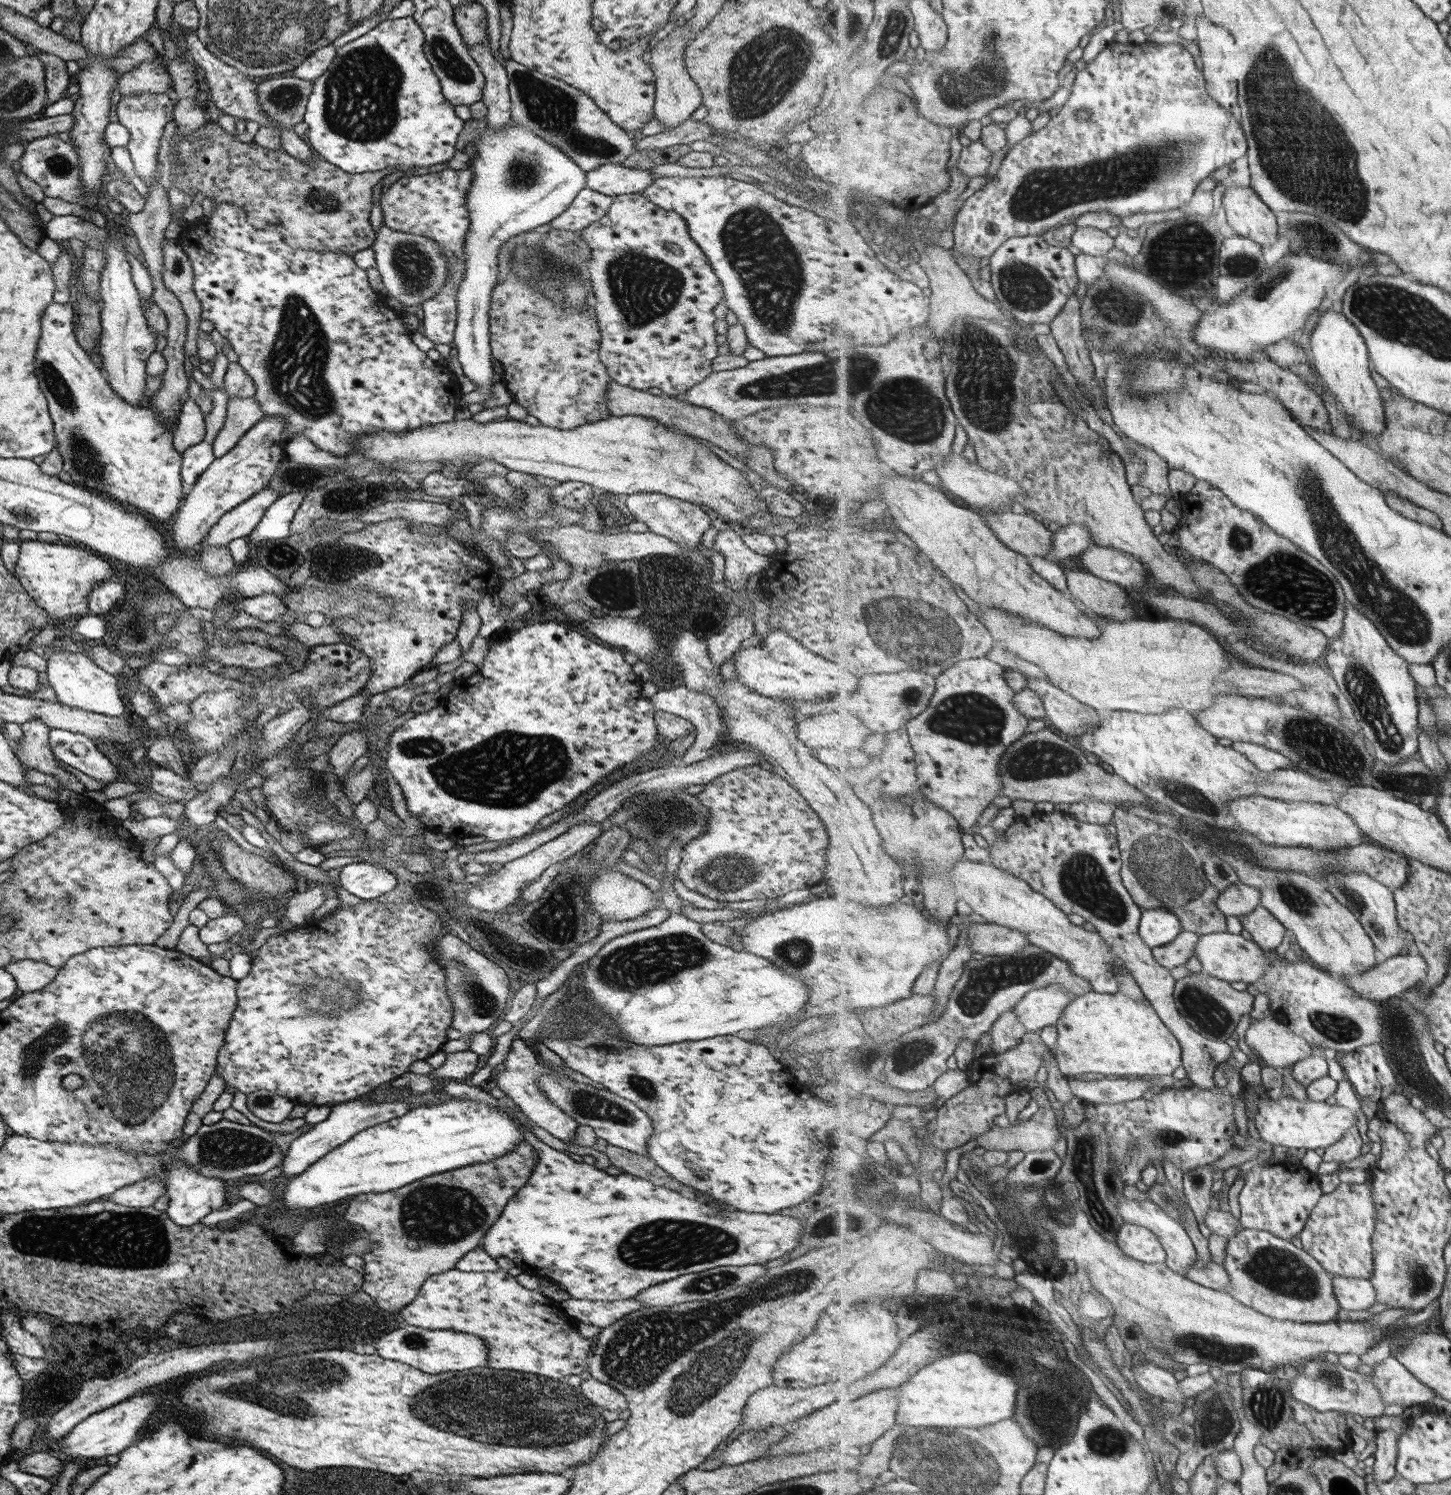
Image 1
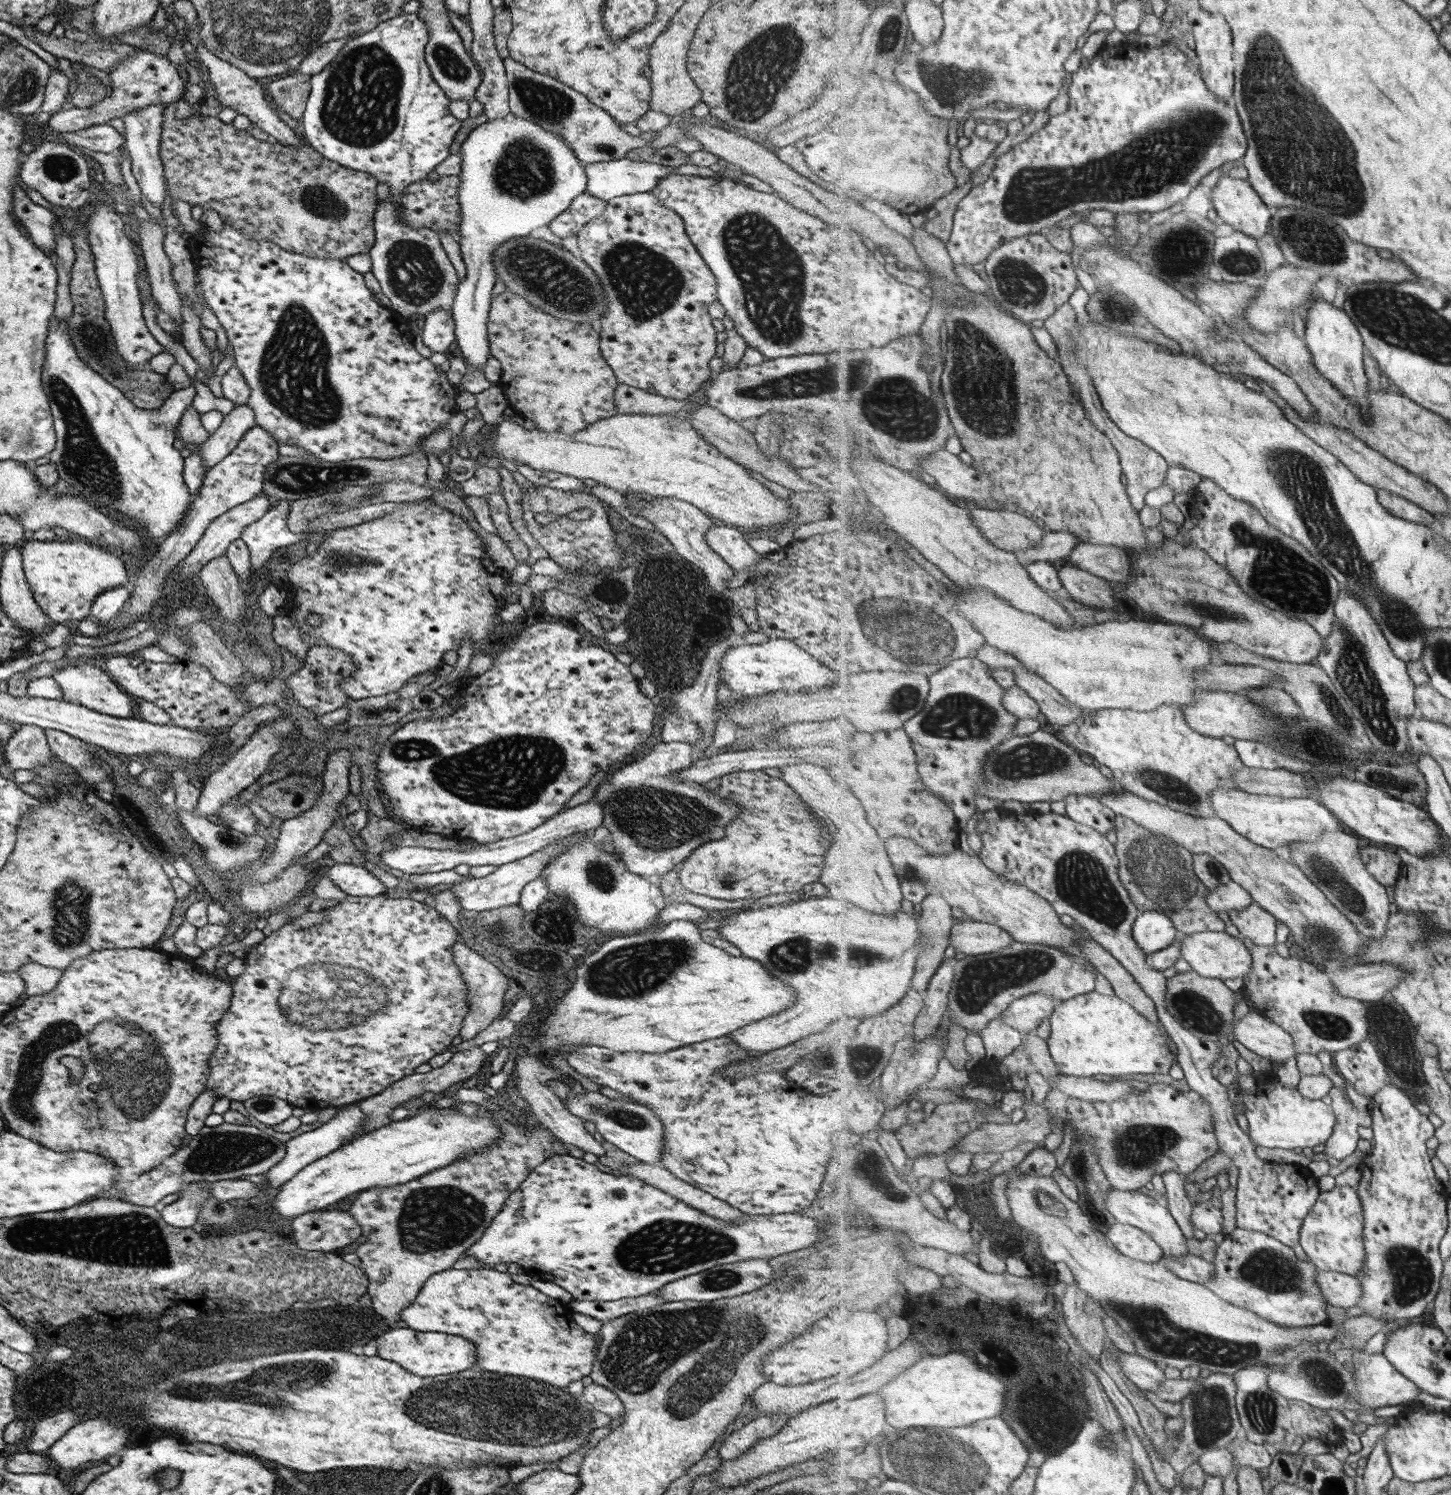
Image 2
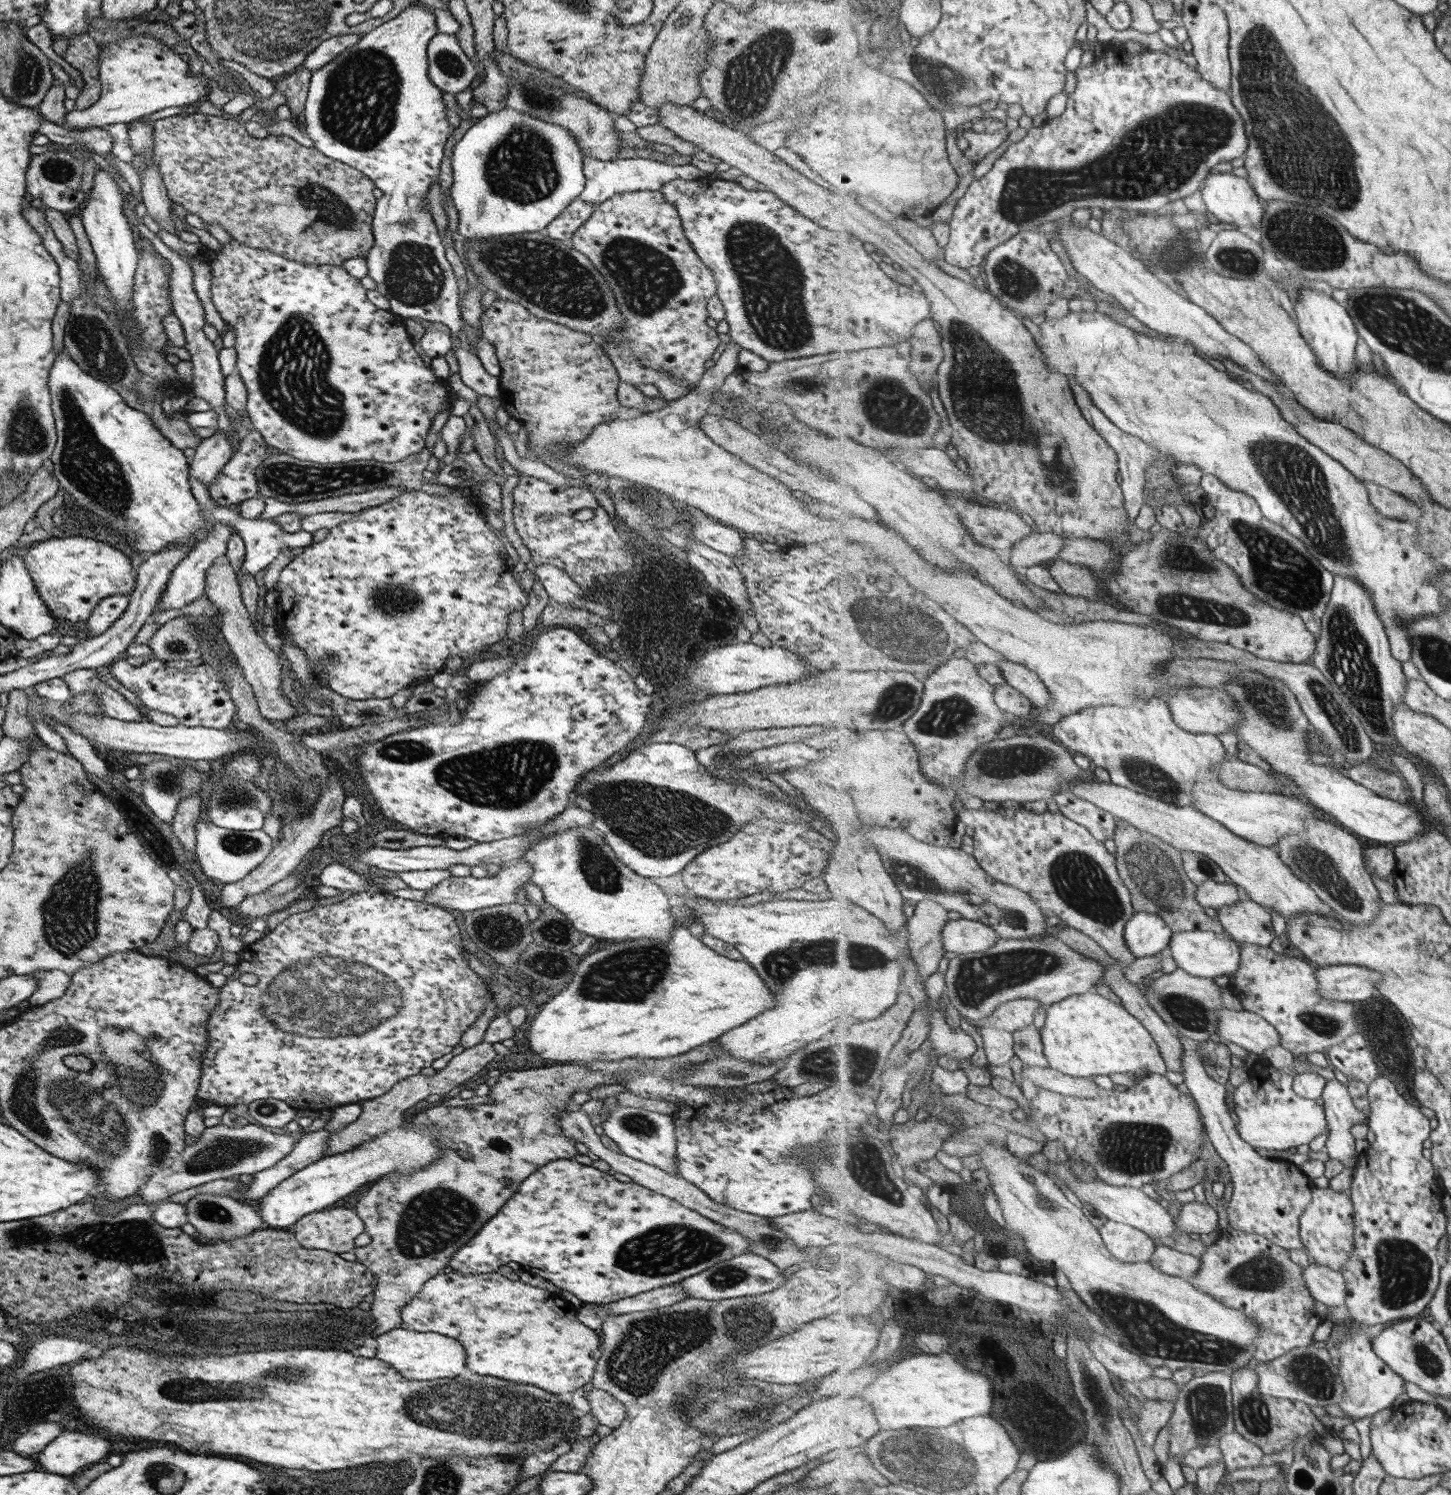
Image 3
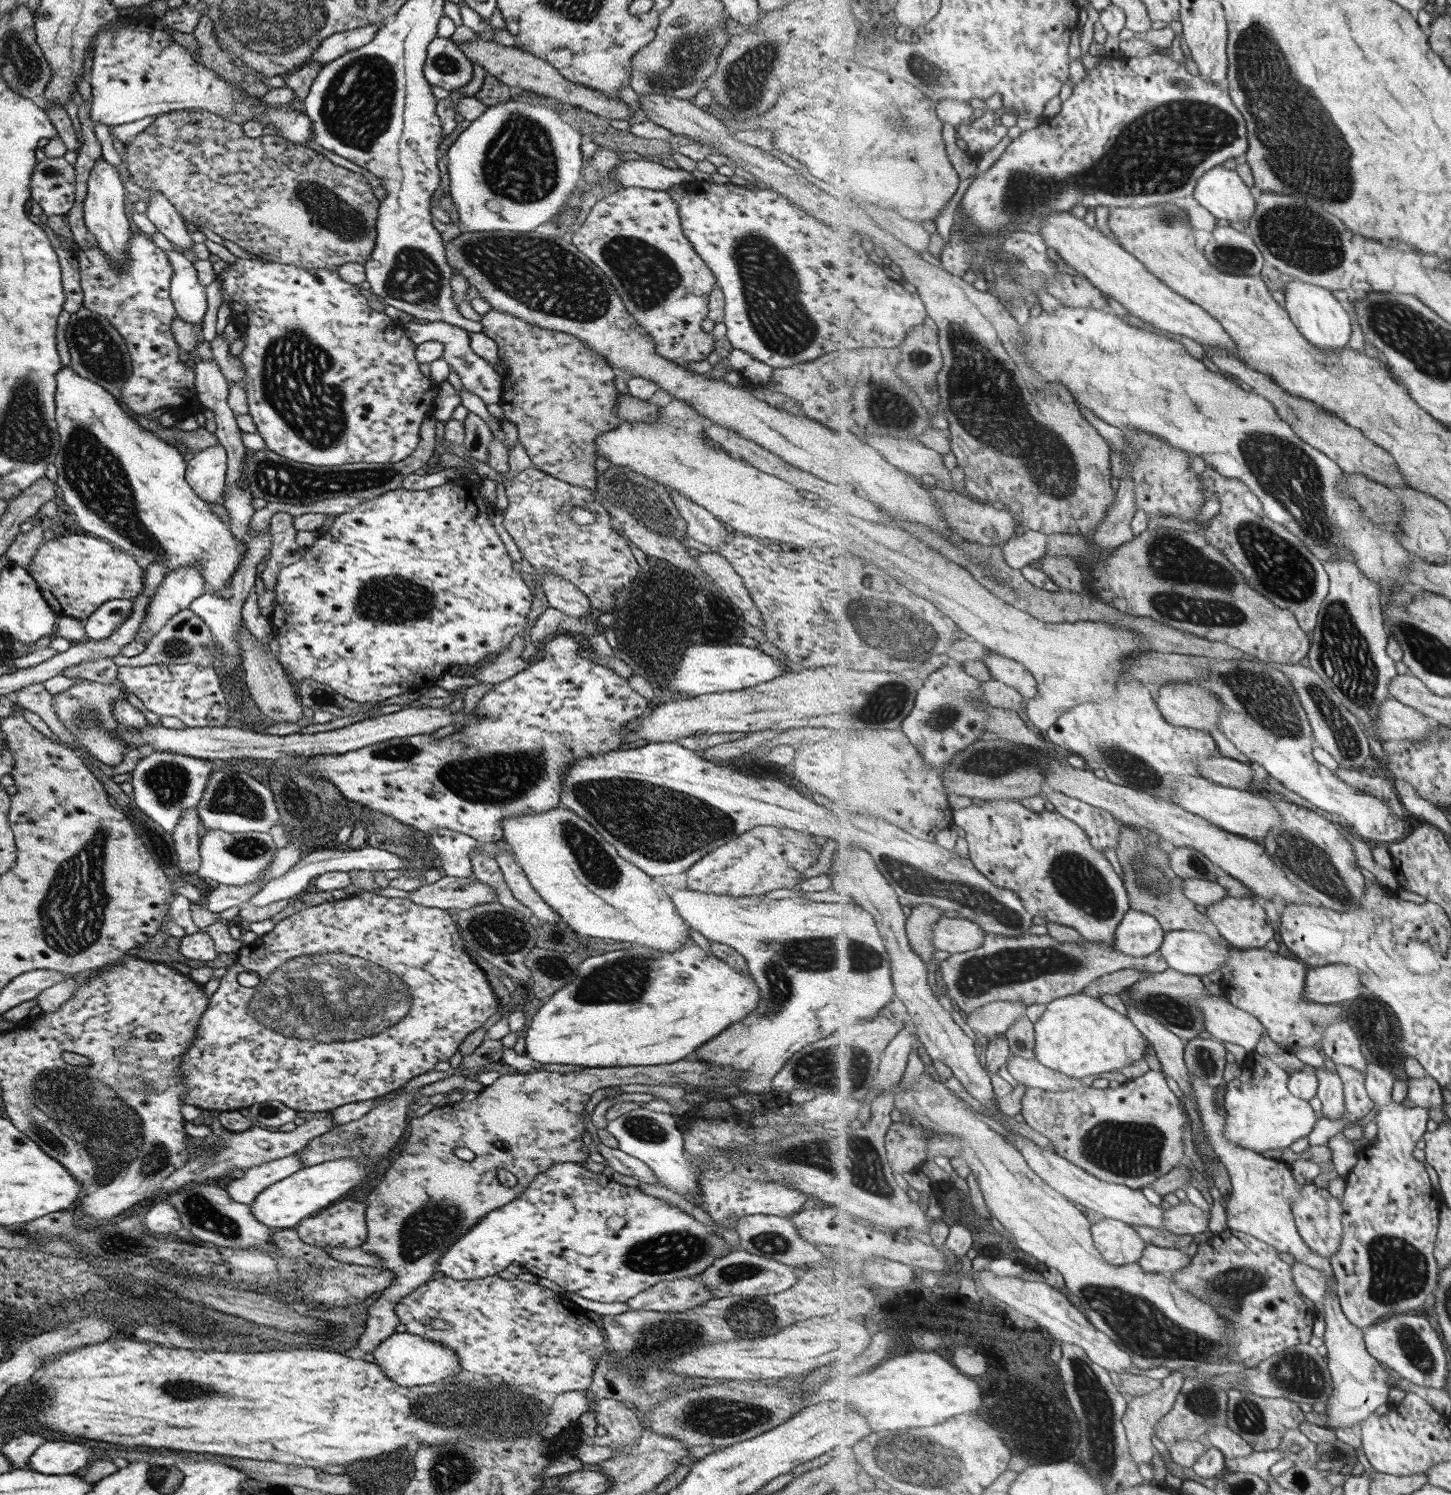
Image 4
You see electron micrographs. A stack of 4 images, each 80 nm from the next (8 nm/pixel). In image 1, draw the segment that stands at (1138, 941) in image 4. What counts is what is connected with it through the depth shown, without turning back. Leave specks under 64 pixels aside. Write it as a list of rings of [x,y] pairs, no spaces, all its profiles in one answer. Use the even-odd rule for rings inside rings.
[[[1144,909],[1140,933],[1152,949],[1173,942],[1183,931],[1181,919],[1169,909]]]

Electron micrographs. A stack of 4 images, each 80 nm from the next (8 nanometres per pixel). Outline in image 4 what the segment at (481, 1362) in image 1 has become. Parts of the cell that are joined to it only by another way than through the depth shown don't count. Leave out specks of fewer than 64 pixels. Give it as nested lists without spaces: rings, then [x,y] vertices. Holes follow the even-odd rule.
[[[393,1331],[386,1339],[379,1342],[372,1350],[372,1355],[374,1363],[385,1373],[385,1376],[402,1387],[431,1384],[443,1378],[455,1376],[461,1371],[454,1350],[407,1331]]]

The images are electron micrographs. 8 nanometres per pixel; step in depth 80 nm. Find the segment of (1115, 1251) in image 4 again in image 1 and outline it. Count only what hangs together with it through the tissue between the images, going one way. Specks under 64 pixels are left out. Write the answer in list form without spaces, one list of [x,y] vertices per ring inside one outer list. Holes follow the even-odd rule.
[[[1125,1222],[1116,1242],[1129,1257],[1141,1262],[1153,1264],[1165,1263],[1167,1260],[1163,1243],[1150,1228]]]

